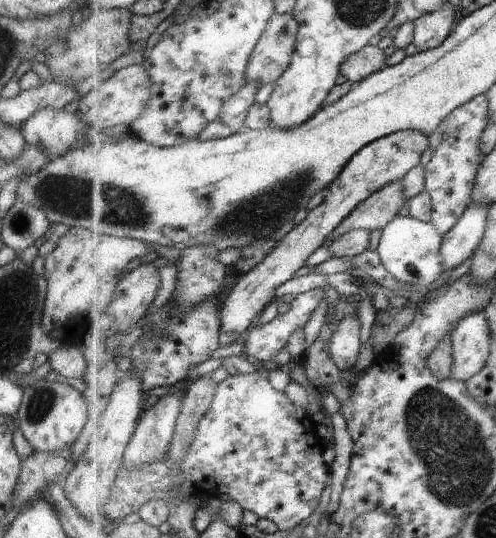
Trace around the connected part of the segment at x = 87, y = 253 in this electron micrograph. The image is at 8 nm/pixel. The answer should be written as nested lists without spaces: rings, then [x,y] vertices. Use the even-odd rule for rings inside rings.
[[[68,228],[61,238],[56,239],[56,248],[46,256],[44,260],[43,278],[46,280],[46,291],[42,313],[40,316],[40,328],[46,336],[60,338],[68,330],[68,312],[86,312],[87,314],[106,313],[110,306],[111,292],[127,270],[129,270],[139,258],[142,258],[142,242],[137,239],[120,238],[94,233],[85,229]]]

